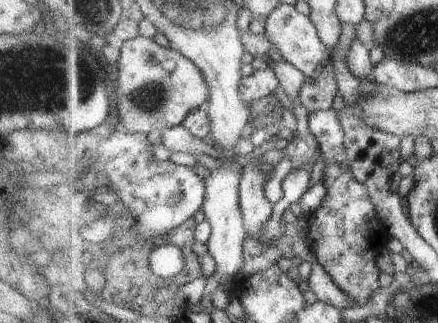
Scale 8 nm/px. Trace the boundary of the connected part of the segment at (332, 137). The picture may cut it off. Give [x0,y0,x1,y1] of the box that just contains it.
[308,107,346,164]

